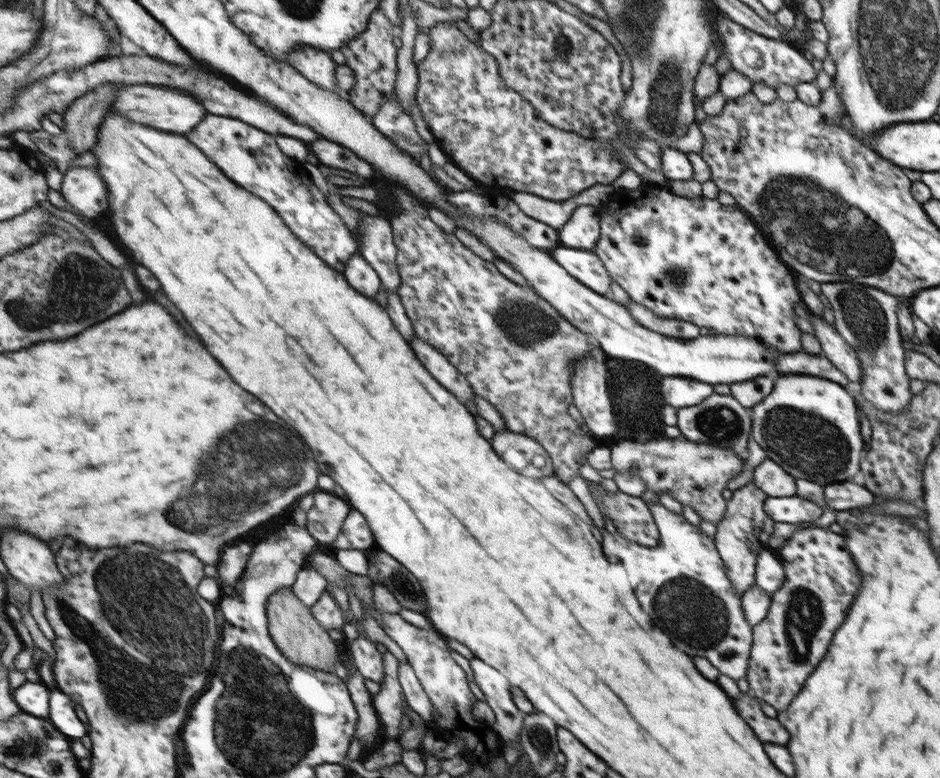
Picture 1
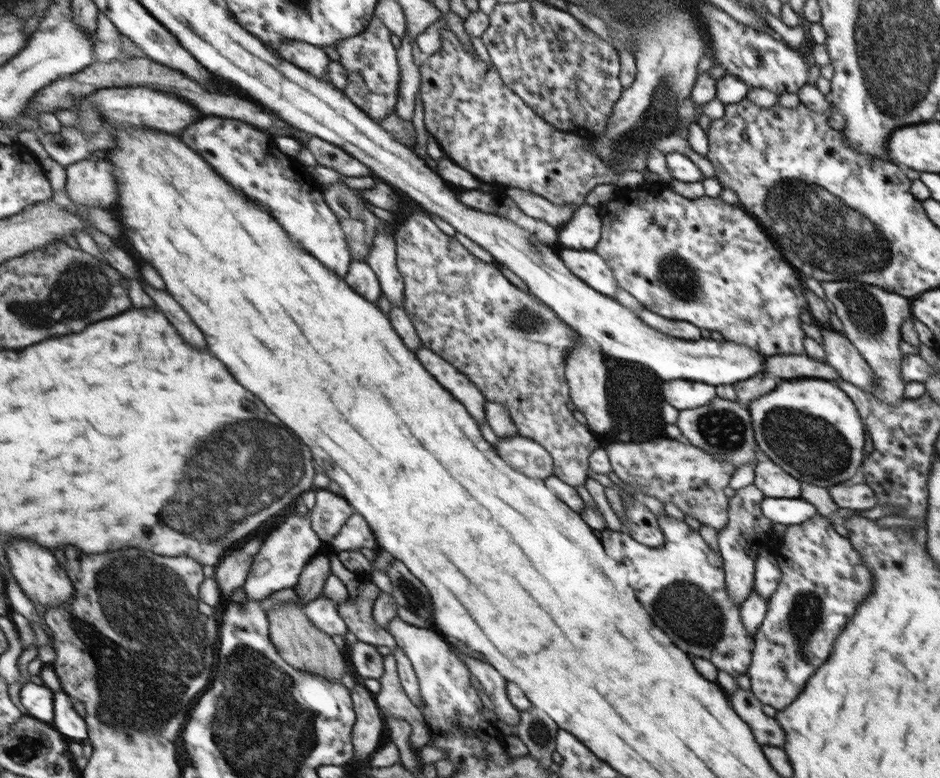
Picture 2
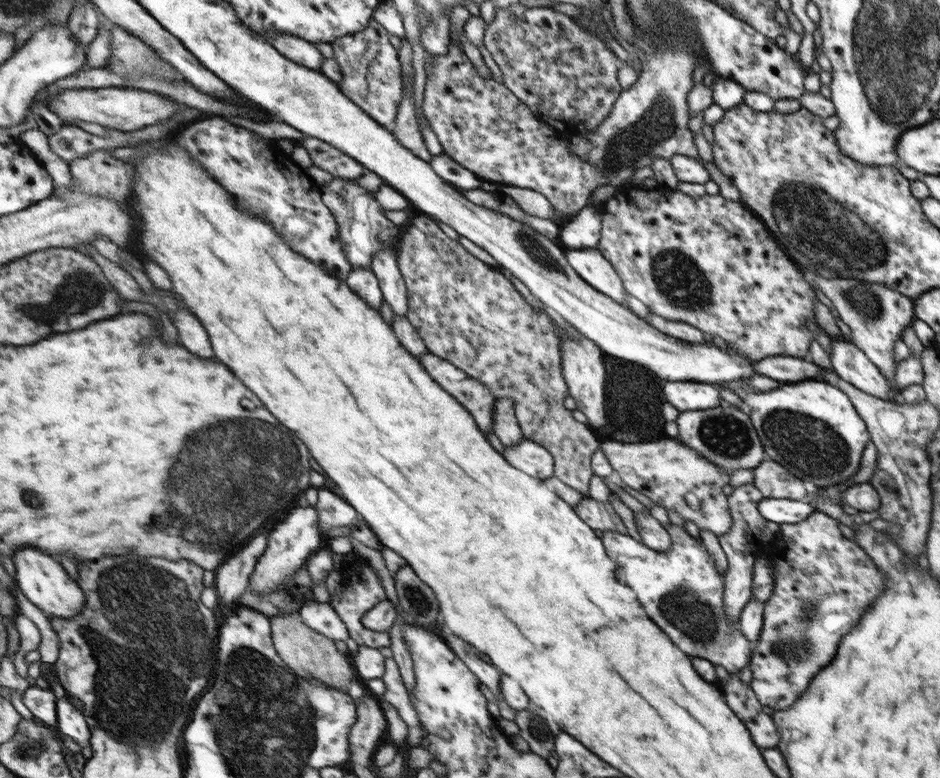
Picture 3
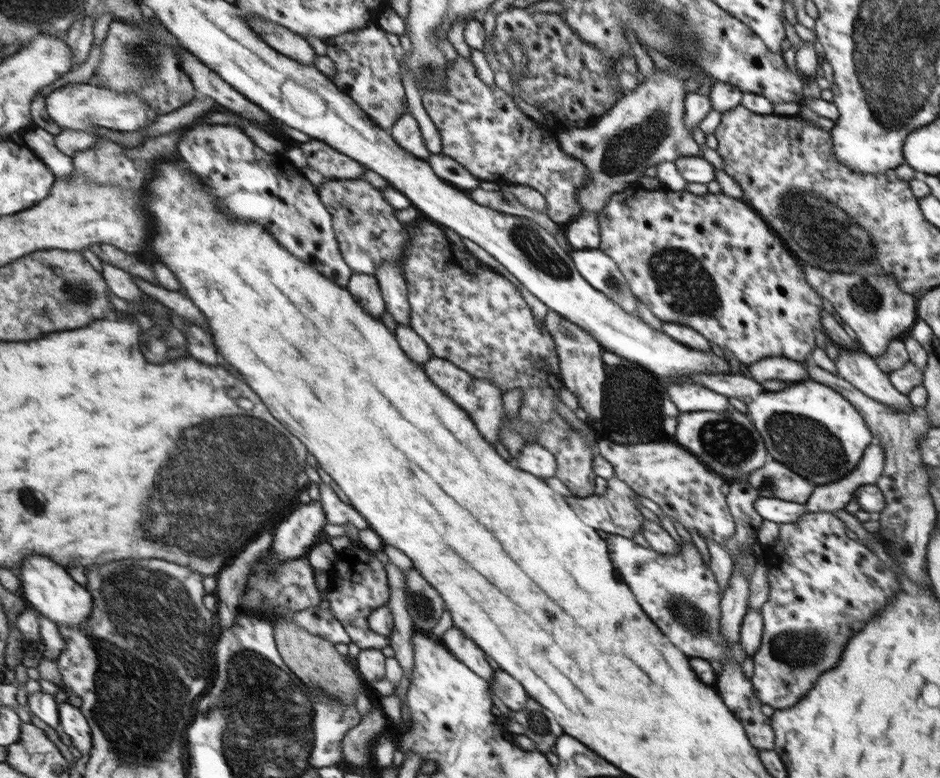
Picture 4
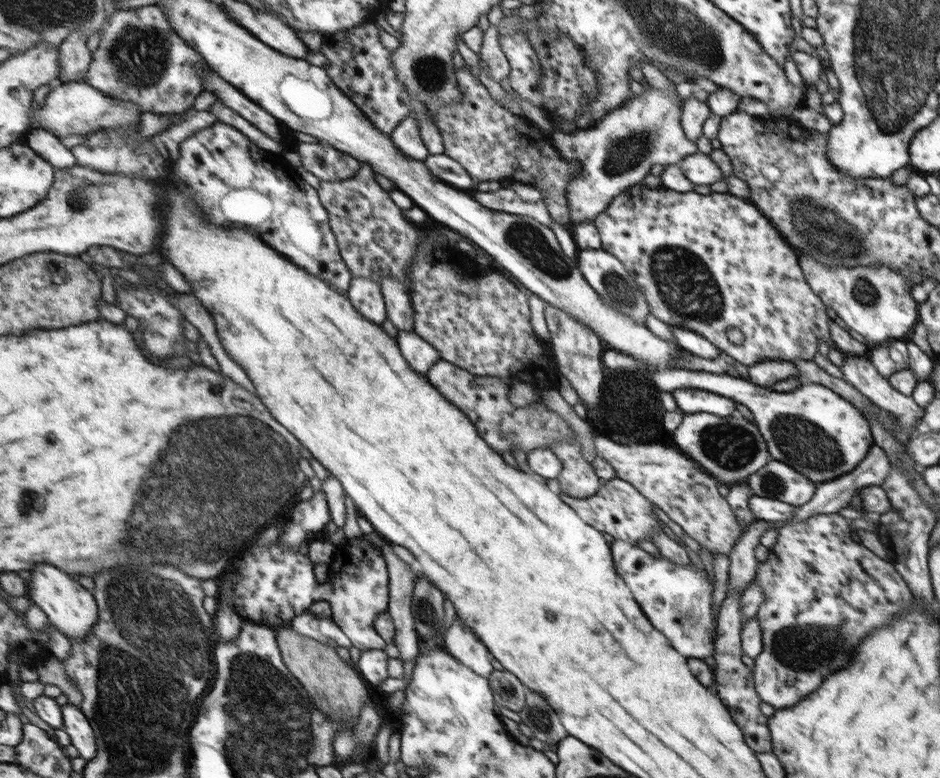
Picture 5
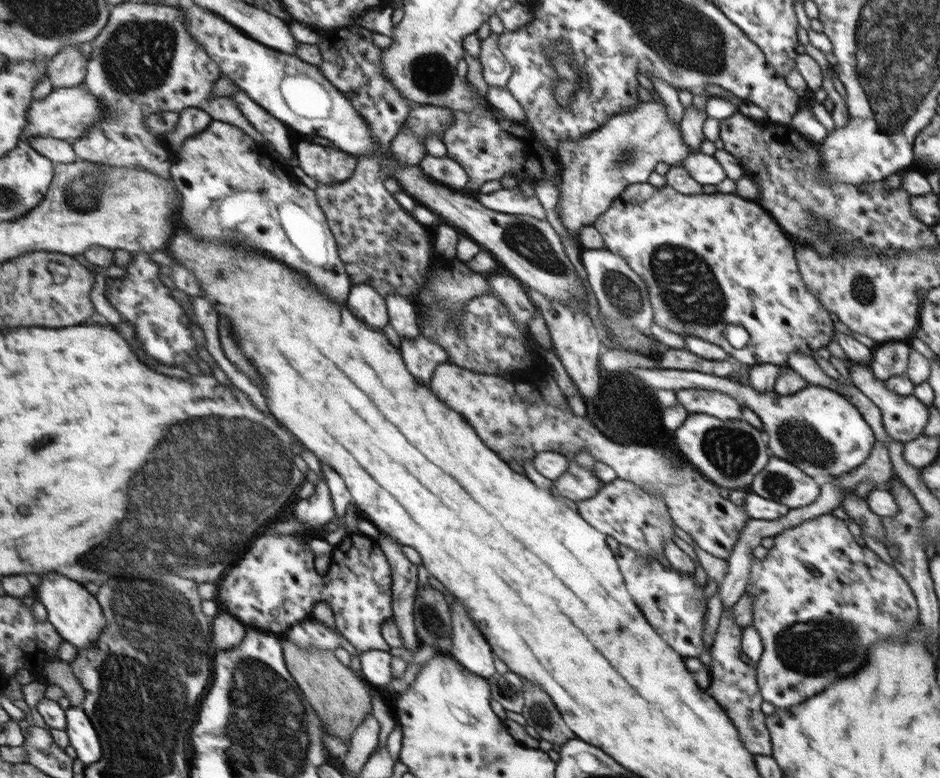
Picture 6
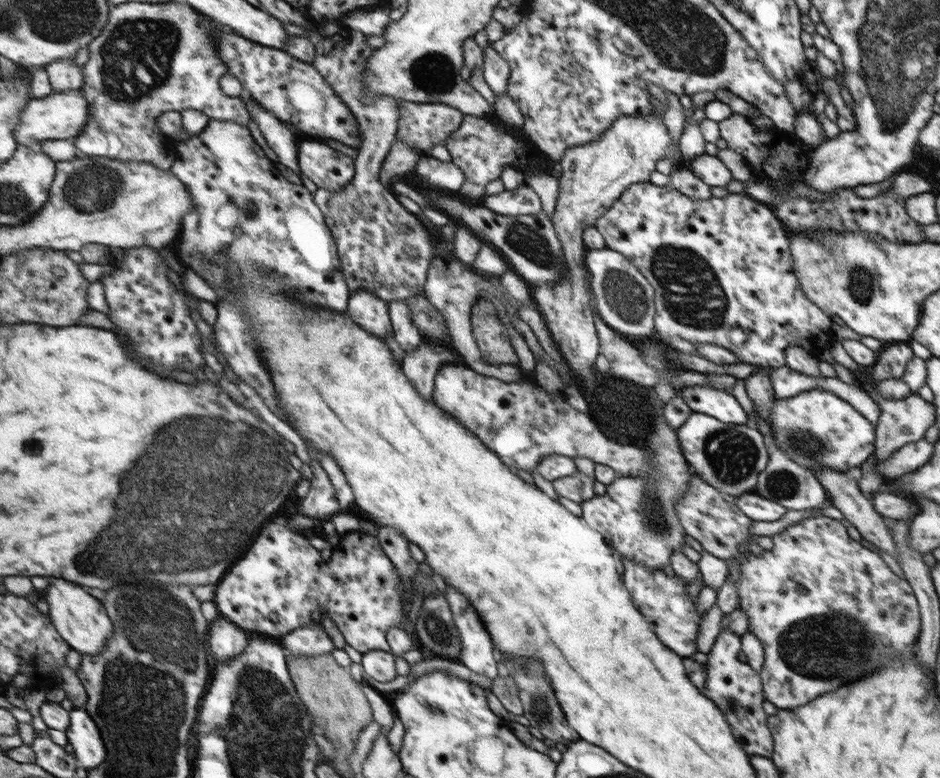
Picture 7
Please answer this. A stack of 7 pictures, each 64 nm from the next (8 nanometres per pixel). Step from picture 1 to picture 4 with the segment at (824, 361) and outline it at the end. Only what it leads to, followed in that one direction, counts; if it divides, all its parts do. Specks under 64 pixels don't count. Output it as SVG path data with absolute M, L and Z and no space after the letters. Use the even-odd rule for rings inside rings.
M768 357L750 364L750 372L752 372L752 378L756 378L758 382L794 380L791 383L798 383L804 376L808 376L808 367L803 361L798 362L784 357Z

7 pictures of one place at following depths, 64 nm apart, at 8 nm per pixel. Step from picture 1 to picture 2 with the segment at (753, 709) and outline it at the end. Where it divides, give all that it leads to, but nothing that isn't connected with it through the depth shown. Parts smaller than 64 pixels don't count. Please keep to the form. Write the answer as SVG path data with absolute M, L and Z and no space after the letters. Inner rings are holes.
M737 688L732 694L732 702L736 702L736 710L740 710L740 718L744 718L744 722L748 722L752 730L756 730L756 738L760 738L760 742L772 746L784 746L786 742L784 729L774 717L762 711L763 704L751 690Z

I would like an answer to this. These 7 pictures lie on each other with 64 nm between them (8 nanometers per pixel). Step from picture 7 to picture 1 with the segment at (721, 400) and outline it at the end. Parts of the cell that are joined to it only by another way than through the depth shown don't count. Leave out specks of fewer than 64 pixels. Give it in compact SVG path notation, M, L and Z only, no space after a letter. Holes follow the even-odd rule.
M670 377L662 380L662 392L670 406L684 408L696 406L708 398L712 394L712 386L702 386L702 382L688 380L686 377Z

